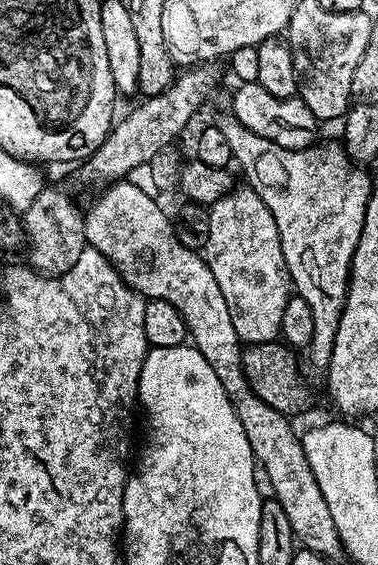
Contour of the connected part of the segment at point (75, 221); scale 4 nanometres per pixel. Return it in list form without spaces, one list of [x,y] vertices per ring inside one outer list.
[[[45,186],[36,194],[35,201],[22,213],[22,227],[29,242],[28,265],[49,277],[57,277],[70,271],[88,247],[85,215],[70,194],[61,188]]]

